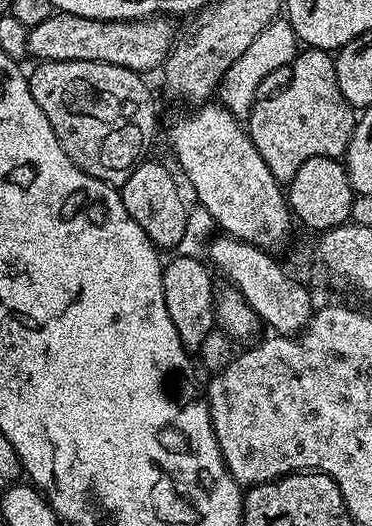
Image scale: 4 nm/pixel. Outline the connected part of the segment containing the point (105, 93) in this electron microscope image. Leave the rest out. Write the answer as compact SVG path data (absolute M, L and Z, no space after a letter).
M41 61L36 66L27 75L31 97L43 109L43 117L51 121L51 129L55 129L55 137L59 137L59 145L63 145L67 157L83 173L120 188L131 177L134 167L146 158L145 150L152 145L157 131L157 107L148 85L141 80L144 78L126 67L99 61Z

